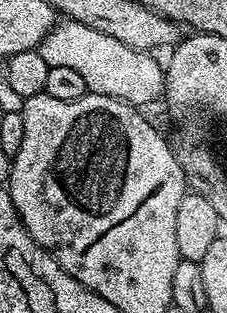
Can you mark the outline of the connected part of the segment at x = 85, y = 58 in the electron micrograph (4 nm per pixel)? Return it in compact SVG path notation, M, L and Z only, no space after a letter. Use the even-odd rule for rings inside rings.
M64 19L56 23L51 32L38 44L37 51L45 58L47 65L72 68L85 78L88 93L108 96L132 106L151 104L165 92L165 68L154 60L151 52L142 52L101 34L93 26L85 26L76 20Z

